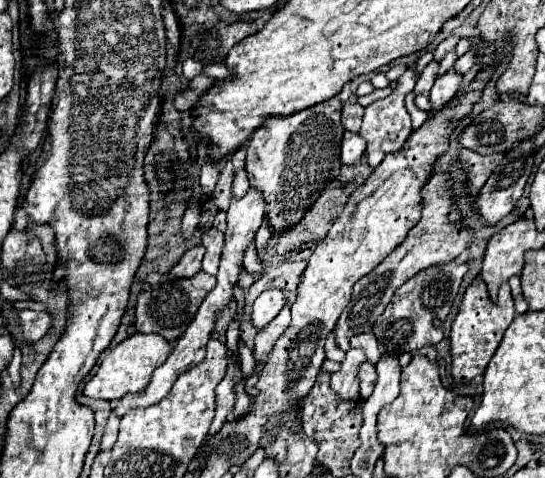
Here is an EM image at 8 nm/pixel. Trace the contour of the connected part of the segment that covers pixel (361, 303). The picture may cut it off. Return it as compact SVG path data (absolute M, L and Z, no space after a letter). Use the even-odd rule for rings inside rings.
M445 174L431 176L427 180L427 184L423 186L423 190L421 190L421 198L423 198L421 218L407 232L405 240L375 270L371 270L367 276L363 276L361 280L355 282L351 302L341 312L341 316L337 320L337 326L333 328L337 346L341 350L349 350L349 338L351 336L371 332L375 320L385 310L385 306L389 304L395 288L399 288L399 284L403 284L407 278L411 278L419 270L425 270L425 268L437 266L437 264L447 264L447 262L455 260L471 244L473 236L463 228L463 222L451 224L447 220L451 202L449 202L449 194L447 194L447 176Z

